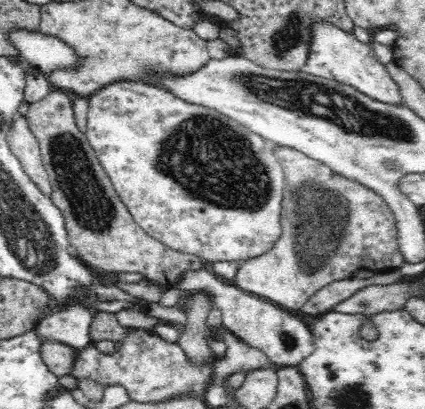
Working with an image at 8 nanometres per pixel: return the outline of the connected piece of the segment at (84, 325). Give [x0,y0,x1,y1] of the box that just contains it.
[41,305,94,350]

